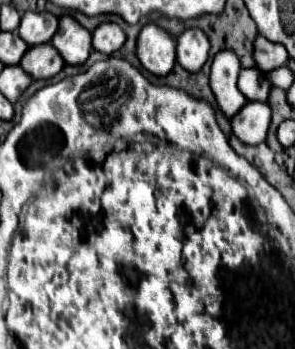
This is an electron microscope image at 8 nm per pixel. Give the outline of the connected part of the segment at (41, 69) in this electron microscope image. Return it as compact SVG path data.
M37 44L37 48L29 48L21 58L21 68L33 78L51 78L63 68L63 64L65 62L53 44Z

